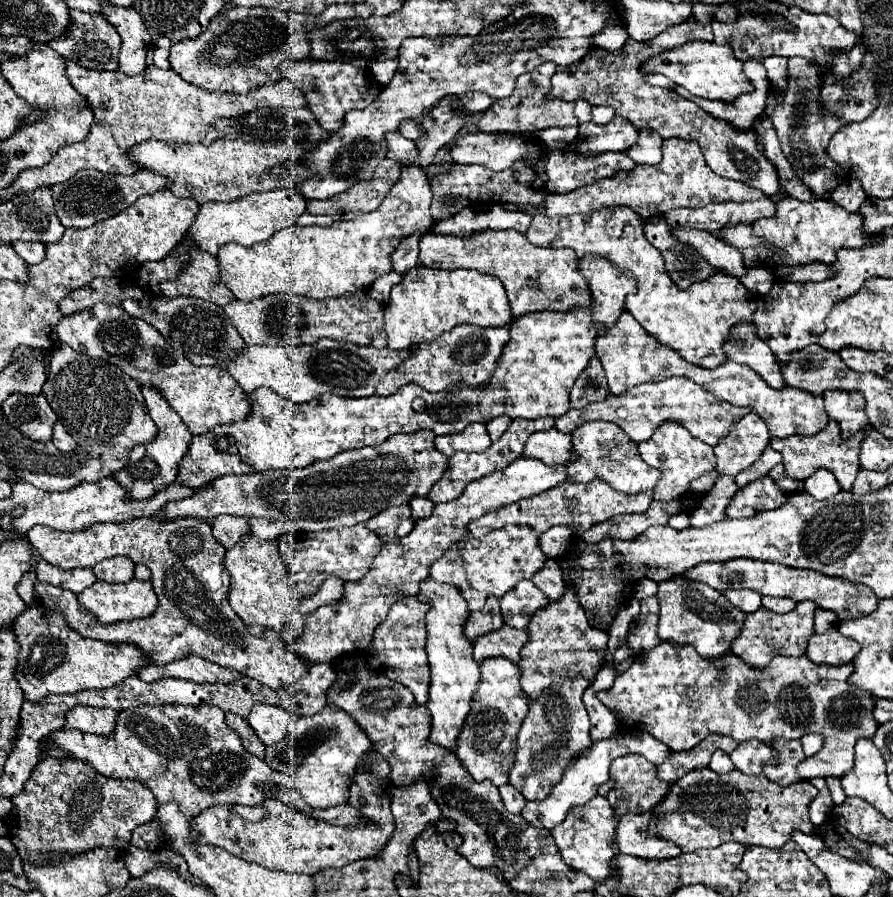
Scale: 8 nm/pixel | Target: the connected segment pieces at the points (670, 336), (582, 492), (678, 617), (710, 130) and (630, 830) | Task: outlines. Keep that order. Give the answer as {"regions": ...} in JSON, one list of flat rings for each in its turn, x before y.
{"regions":[[[601,208,601,212,587,212,587,216,573,214,553,218,545,212,537,212,533,214,525,238,543,248,571,248,577,252,579,260,585,254,603,256,605,260,611,260,615,268,633,272,639,288,635,294,627,296,625,308,647,330,647,334,655,336,659,344,673,348,683,360,695,366,715,368,727,362,721,346,737,322,753,318,757,308,755,294,751,294,737,278,723,272,715,272,715,276,697,282,687,290,675,288,675,282,667,276,663,256,645,238,643,228,645,220,631,208]],[[591,480,587,484,575,484,575,482,563,482,557,484,555,488,541,492,537,496,513,502,509,506,503,506,495,512,489,512,485,516,481,516,479,520,473,520,467,528,475,538,481,538,485,534,489,534,491,530,503,528,507,524,517,524,517,526,527,526,539,534,547,532,553,526,567,526,567,528,579,528,581,532,585,532,587,528,609,520,611,516,617,514,641,514,649,508,649,504,653,502,653,492,639,492,635,496,627,496,623,492,615,492,609,484,605,484,603,480]],[[673,578,659,584,657,600,661,606,661,640,671,640,675,644,691,644,703,658,719,658,731,652,731,640,739,634,745,614,735,606,727,606,727,600,721,592,699,582]],[[693,16,691,20,685,20,683,24,671,26,653,40,637,42,627,40,621,50,603,50,593,48,575,68,557,68,551,76,551,90,547,92,547,98,559,98,565,102,571,102,571,98,585,98,589,104,601,104,615,108,617,116,623,116,635,124,635,128,651,128,661,138,683,138,683,140,695,140,703,156,713,172,725,178,741,180,753,188,763,190,767,196,773,196,779,192,779,180,773,164,763,156,763,152,757,146,755,132,751,130,739,130,733,124,727,124,725,120,715,120,715,116,707,116,695,102,681,98,673,90,655,88,641,80,639,76,640,64,662,52,691,42,691,40,713,40,713,32,709,24,695,24]],[[625,814,617,826,617,846,623,854,647,858,647,860,667,860,681,854,681,848,663,838,645,836,641,830,641,816,647,814]]]}

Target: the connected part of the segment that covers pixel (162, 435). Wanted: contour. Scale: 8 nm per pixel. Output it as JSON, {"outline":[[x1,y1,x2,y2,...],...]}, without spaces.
{"outline":[[141,388,145,404,147,404,147,412,151,416,151,420,157,426,157,436,149,442,143,442,139,446,135,446,129,452,129,464,125,468,121,468,119,472,115,472,115,476,111,476,113,480,119,480,119,484,123,484,123,488,127,488,127,496,131,496,133,500,145,500,151,498,151,494,159,492,159,488,167,488,167,484,175,482,177,478,177,464,183,458,183,454,189,450,191,444,191,432,187,430,187,426,183,424,183,420,179,418,179,414,167,404,167,400,163,400,163,396,159,392,155,392,153,388]]}

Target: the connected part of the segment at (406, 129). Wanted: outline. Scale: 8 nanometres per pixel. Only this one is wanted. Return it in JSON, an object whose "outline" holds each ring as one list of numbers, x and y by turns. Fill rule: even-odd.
{"outline":[[405,120,399,128,399,132,407,138,407,140,419,140,419,136,423,136,423,128,419,124,415,124,413,120]]}

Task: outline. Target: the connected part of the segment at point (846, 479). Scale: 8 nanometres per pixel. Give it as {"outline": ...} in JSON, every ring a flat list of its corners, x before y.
{"outline":[[829,420,829,424,821,432,817,432,815,436,789,436,789,438,783,438,783,440,773,438,773,448,779,450,779,454,783,456,785,474,789,478,805,480,817,468,827,468,827,470,831,470,835,474,835,478,839,480,843,490,851,490,853,480,855,480,855,476,859,472,859,442,861,440,863,440,863,432,857,432,849,440,841,440,837,422]]}

